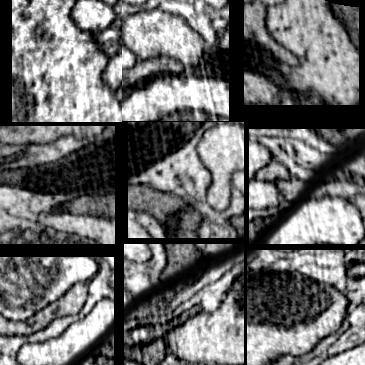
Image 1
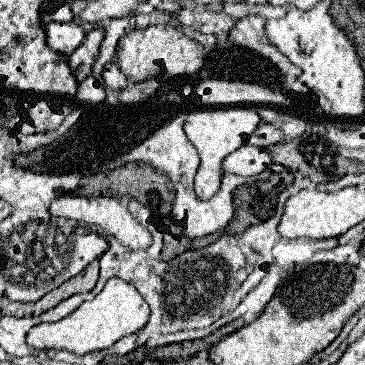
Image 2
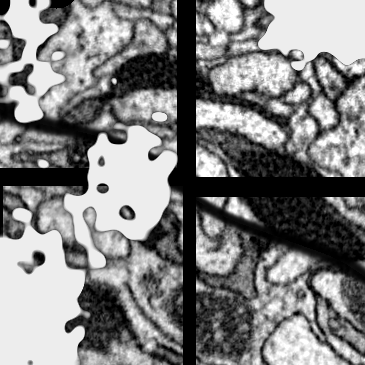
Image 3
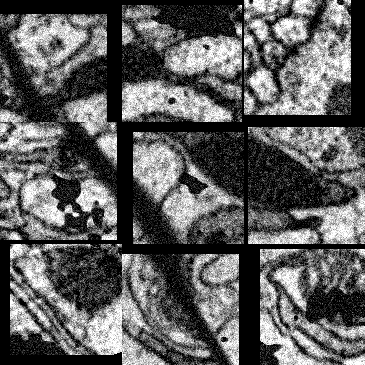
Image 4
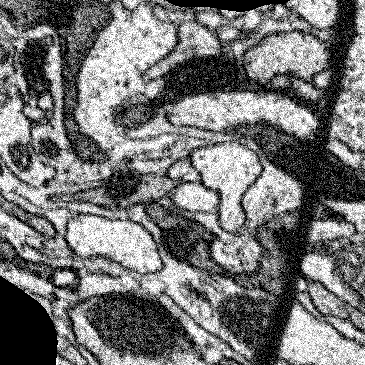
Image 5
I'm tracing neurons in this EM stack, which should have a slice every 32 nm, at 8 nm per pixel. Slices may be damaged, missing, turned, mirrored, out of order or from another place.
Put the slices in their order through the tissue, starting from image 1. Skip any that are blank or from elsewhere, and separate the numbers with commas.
1, 5, 3, 2, 4

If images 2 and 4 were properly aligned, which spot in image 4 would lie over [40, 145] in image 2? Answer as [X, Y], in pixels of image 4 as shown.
[334, 179]

